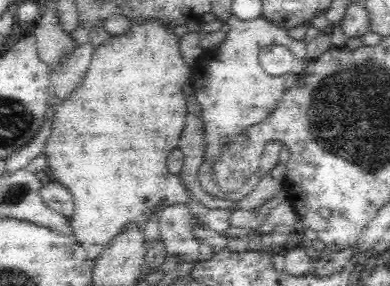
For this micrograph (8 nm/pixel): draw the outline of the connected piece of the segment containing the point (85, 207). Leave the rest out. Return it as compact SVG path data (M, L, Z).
M147 22L147 24L141 24L141 26L133 24L133 28L129 31L127 35L111 37L94 50L90 66L87 68L87 76L85 76L83 84L81 84L81 90L73 98L65 100L63 106L54 115L52 121L49 122L51 124L49 136L46 136L41 152L46 158L46 168L43 174L44 179L58 182L71 195L72 213L67 218L68 230L70 231L69 235L73 236L73 242L77 244L78 248L81 248L87 260L94 261L103 253L103 250L107 248L111 240L116 239L117 236L124 235L125 232L129 231L129 228L132 228L135 232L144 234L145 226L147 226L149 220L153 219L153 216L158 216L163 210L177 204L185 204L191 209L193 218L202 220L207 224L207 228L211 228L211 230L224 233L232 227L230 224L231 209L208 209L196 200L194 202L188 201L189 197L183 187L180 175L173 175L167 166L167 156L169 156L169 152L175 146L178 146L178 140L180 139L185 118L187 117L187 106L182 88L190 80L190 67L179 53L179 38L173 36L173 34L168 34L167 29L158 26L156 22Z

